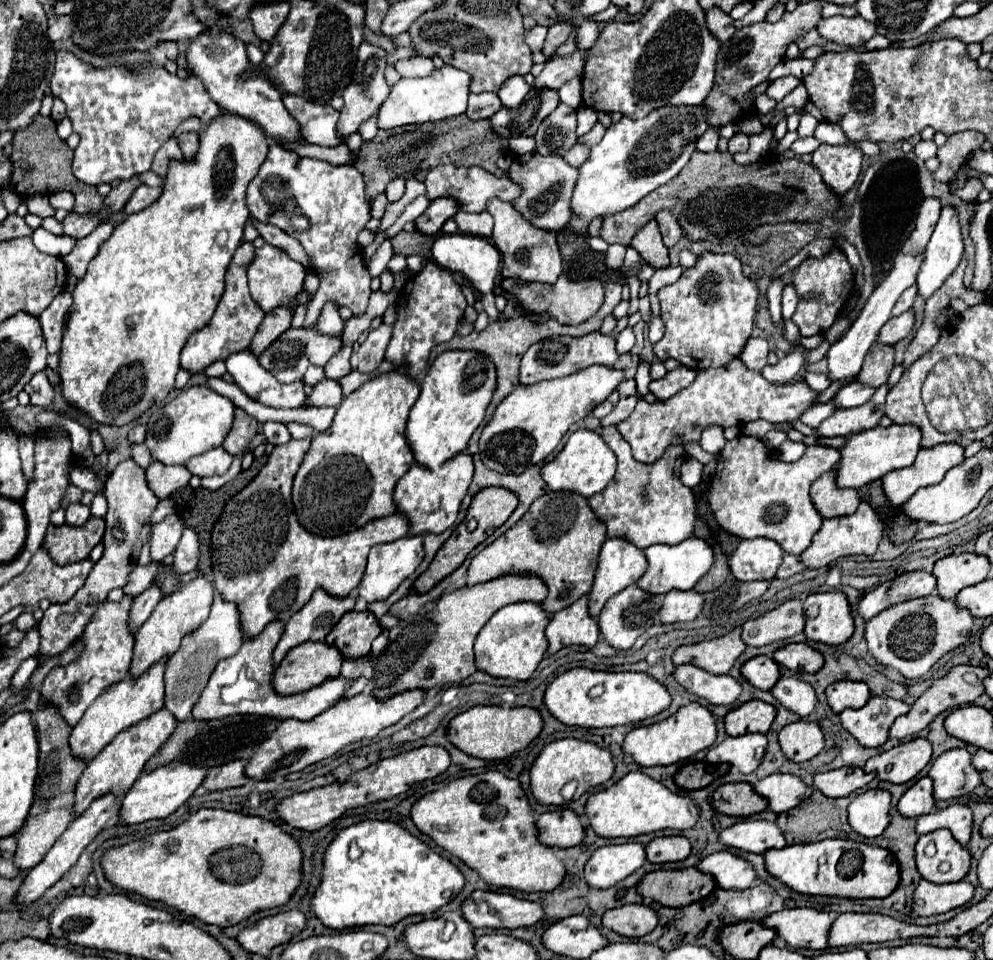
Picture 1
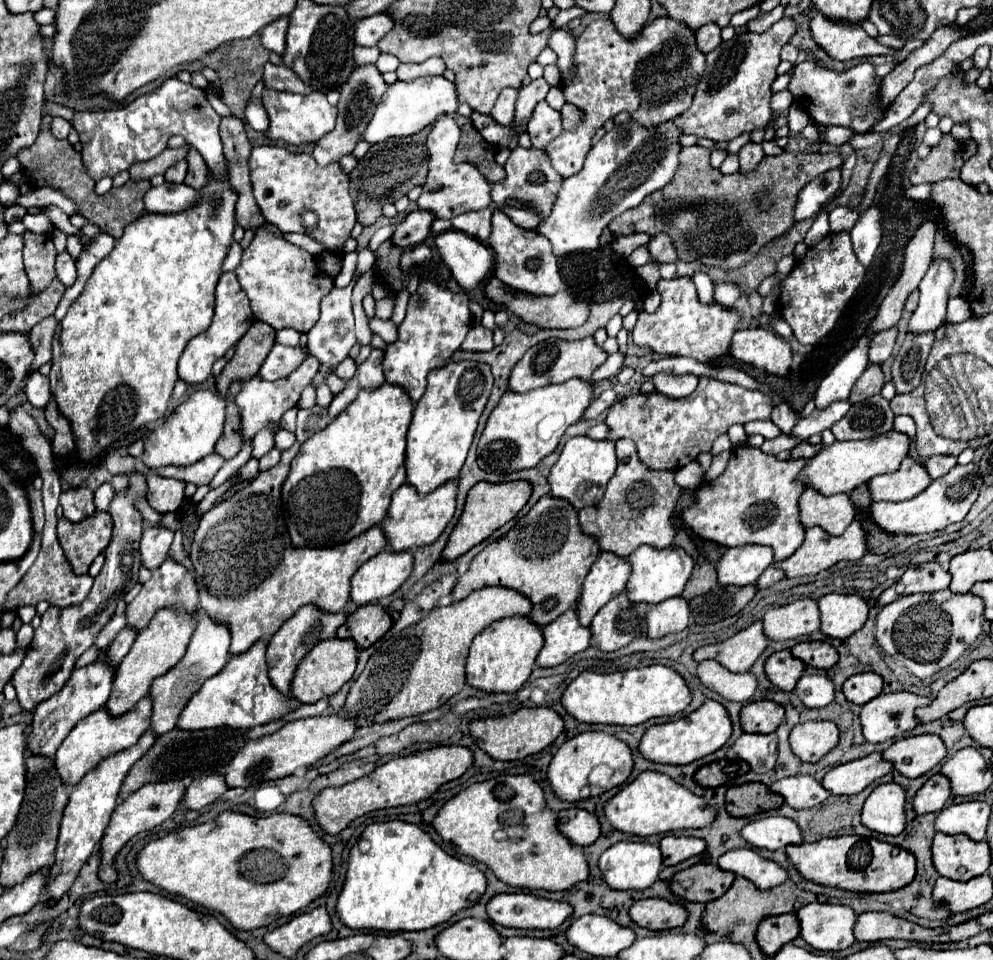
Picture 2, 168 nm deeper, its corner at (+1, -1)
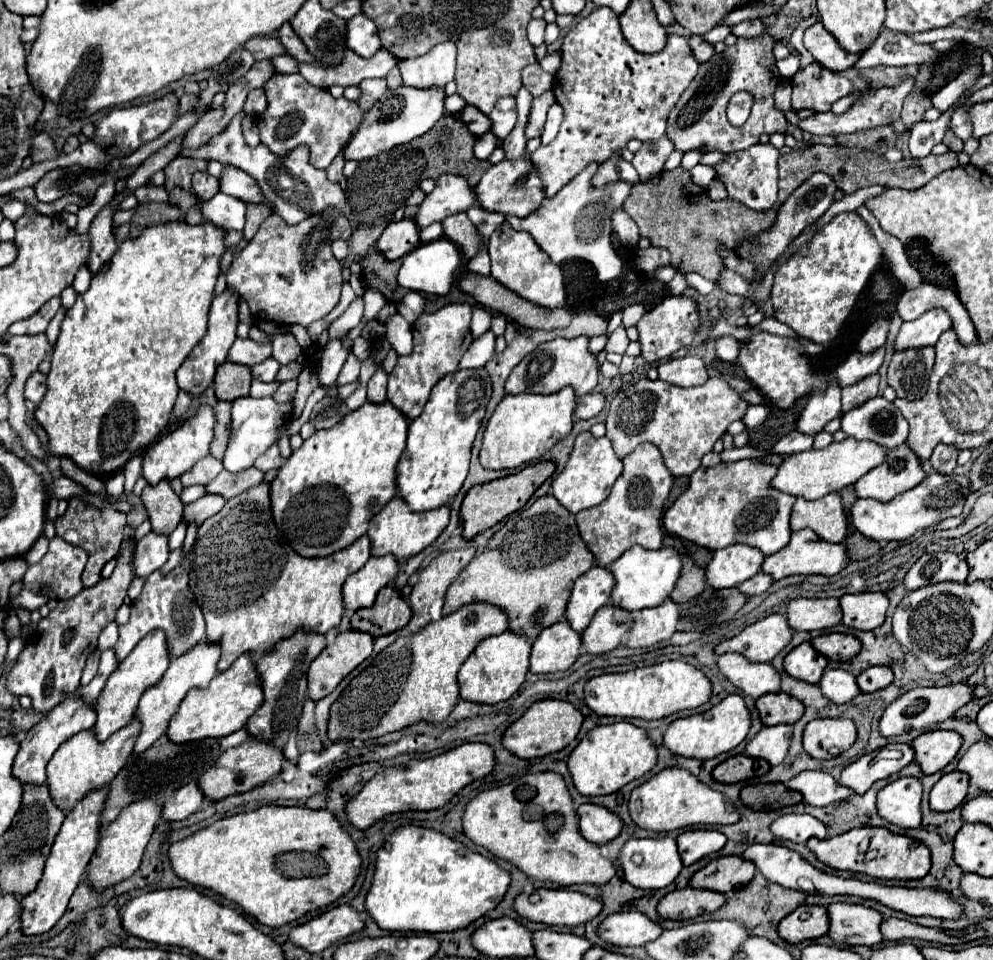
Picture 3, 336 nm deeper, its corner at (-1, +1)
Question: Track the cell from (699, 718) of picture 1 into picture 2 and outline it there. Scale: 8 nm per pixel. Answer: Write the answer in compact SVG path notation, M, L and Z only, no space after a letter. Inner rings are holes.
M706 700L698 710L694 710L692 714L668 722L668 724L658 724L658 726L650 726L640 744L638 750L640 754L650 760L650 762L658 762L658 764L690 764L694 760L700 760L712 752L716 752L718 748L722 748L726 744L726 740L730 738L732 732L732 724L730 718L726 714L726 710L714 702L714 700Z

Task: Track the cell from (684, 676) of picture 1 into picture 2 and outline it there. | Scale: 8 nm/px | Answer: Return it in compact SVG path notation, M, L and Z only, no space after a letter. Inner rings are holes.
M702 660L696 668L696 678L730 702L748 702L756 690L756 678L750 672L734 674L716 664L716 660Z

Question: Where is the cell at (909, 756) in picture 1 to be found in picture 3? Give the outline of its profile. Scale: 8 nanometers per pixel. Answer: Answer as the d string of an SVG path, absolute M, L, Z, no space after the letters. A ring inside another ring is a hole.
M934 730L918 736L912 742L916 750L916 762L922 766L924 774L940 772L948 766L962 746L962 736L952 730Z

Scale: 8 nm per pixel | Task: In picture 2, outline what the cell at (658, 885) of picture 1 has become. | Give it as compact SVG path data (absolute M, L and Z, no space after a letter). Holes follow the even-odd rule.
M696 864L690 866L678 874L674 874L674 878L668 882L670 892L684 898L686 902L710 902L716 900L718 896L722 896L726 892L726 888L732 884L734 876L712 866L712 864ZM690 880L692 884L688 888L682 888L680 882Z

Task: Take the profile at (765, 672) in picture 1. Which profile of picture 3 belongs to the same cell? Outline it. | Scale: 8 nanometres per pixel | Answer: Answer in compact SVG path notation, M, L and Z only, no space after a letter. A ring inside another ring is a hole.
M810 642L796 646L786 658L784 668L792 678L802 678L804 682L820 682L824 670L828 666L828 658L814 650Z

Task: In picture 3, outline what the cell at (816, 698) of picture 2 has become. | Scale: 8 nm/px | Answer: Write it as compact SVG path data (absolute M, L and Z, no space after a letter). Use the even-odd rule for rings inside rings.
M842 668L826 670L820 686L822 686L822 692L826 694L826 698L830 698L832 702L838 702L838 704L846 704L860 694L856 676Z

